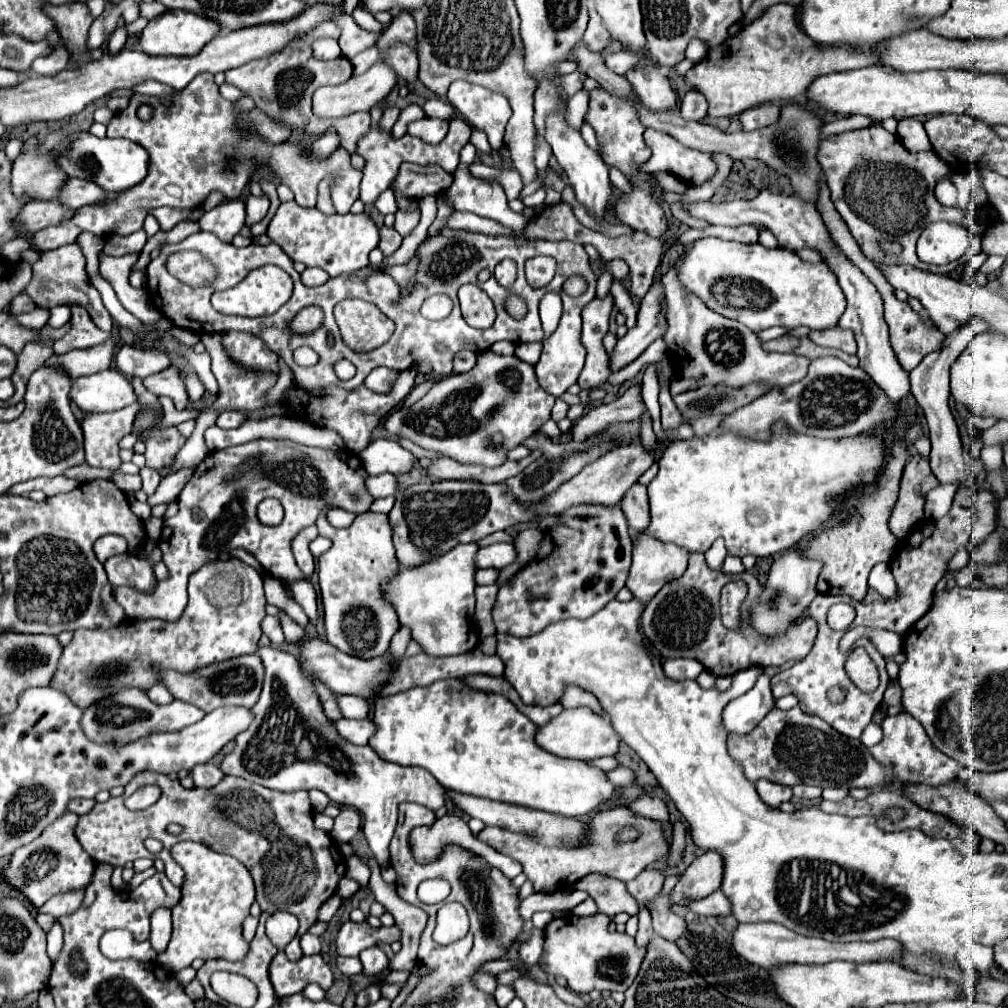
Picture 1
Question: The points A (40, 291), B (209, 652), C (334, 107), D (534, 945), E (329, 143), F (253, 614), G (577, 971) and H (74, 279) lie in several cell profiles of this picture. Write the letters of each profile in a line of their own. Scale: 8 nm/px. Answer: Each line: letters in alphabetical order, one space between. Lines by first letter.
A H
B F
C
D
E
G

